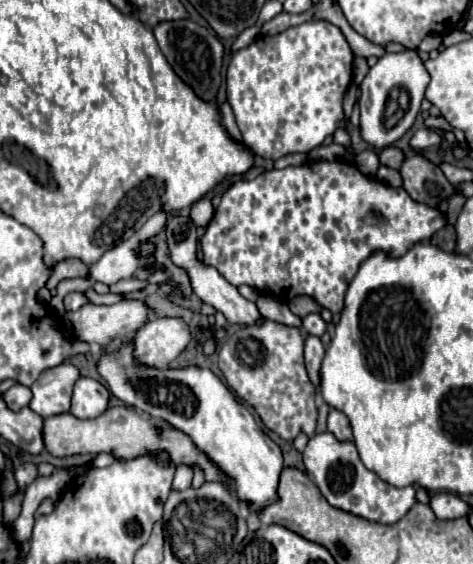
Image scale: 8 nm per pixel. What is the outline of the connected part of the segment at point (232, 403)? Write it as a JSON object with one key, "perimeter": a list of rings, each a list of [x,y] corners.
{"perimeter":[[[128,340],[116,352],[104,350],[98,366],[106,388],[124,404],[150,414],[152,418],[166,420],[174,428],[188,434],[194,444],[214,462],[220,470],[234,480],[238,498],[250,502],[250,510],[258,512],[264,504],[276,500],[278,476],[282,472],[282,452],[256,424],[246,406],[236,400],[232,390],[210,370],[198,366],[186,368],[152,368],[138,364],[134,358],[134,340]]]}

